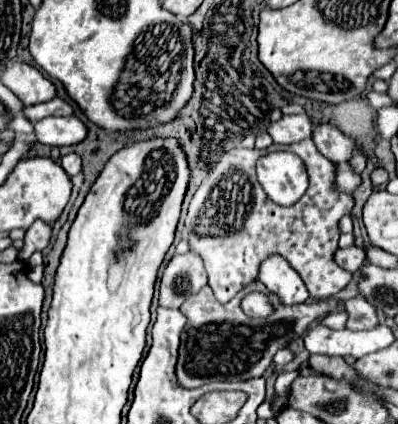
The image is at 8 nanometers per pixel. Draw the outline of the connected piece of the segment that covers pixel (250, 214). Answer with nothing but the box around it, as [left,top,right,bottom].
[185,139,353,303]

